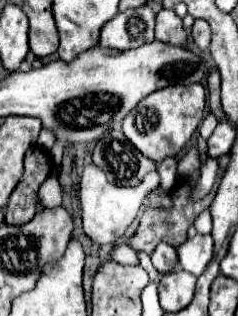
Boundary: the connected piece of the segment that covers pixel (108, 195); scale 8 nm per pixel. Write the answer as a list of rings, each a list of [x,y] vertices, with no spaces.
[[[95,164],[85,166],[83,176],[81,176],[81,190],[79,190],[85,234],[91,240],[95,240],[97,244],[115,242],[127,230],[127,226],[135,220],[135,216],[139,214],[139,208],[141,208],[145,194],[149,190],[155,190],[157,186],[159,186],[157,172],[151,172],[145,178],[145,182],[141,182],[139,186],[128,187],[122,183],[110,182],[107,175],[103,174],[103,170],[99,170],[99,166],[95,166]]]

